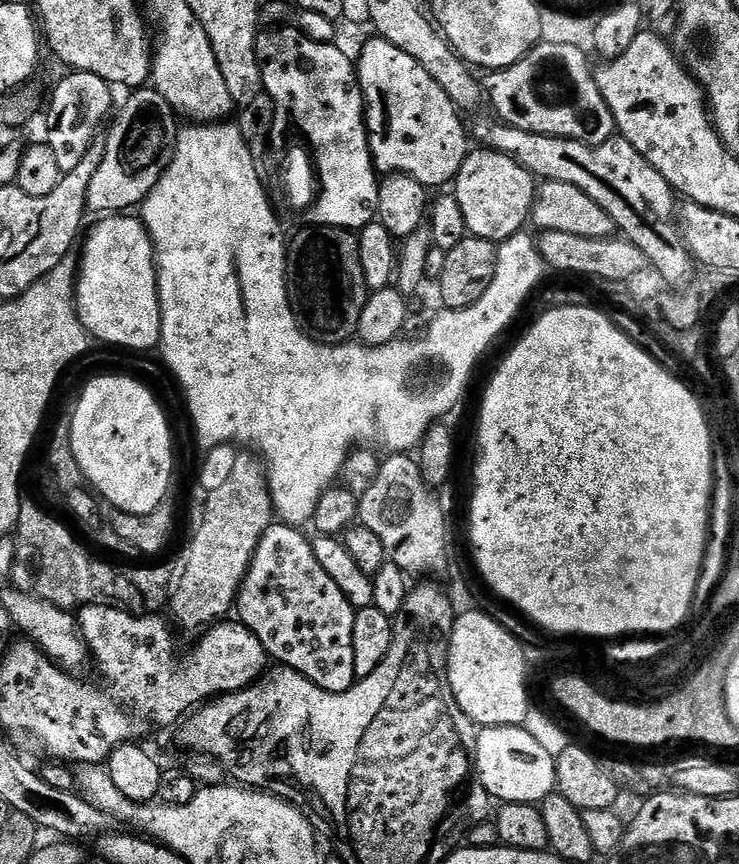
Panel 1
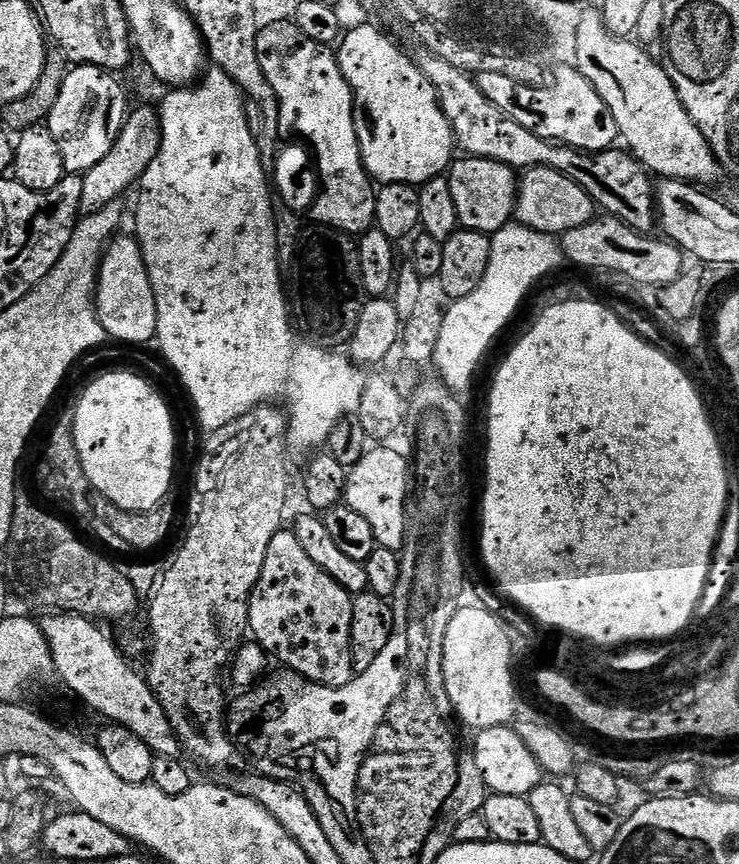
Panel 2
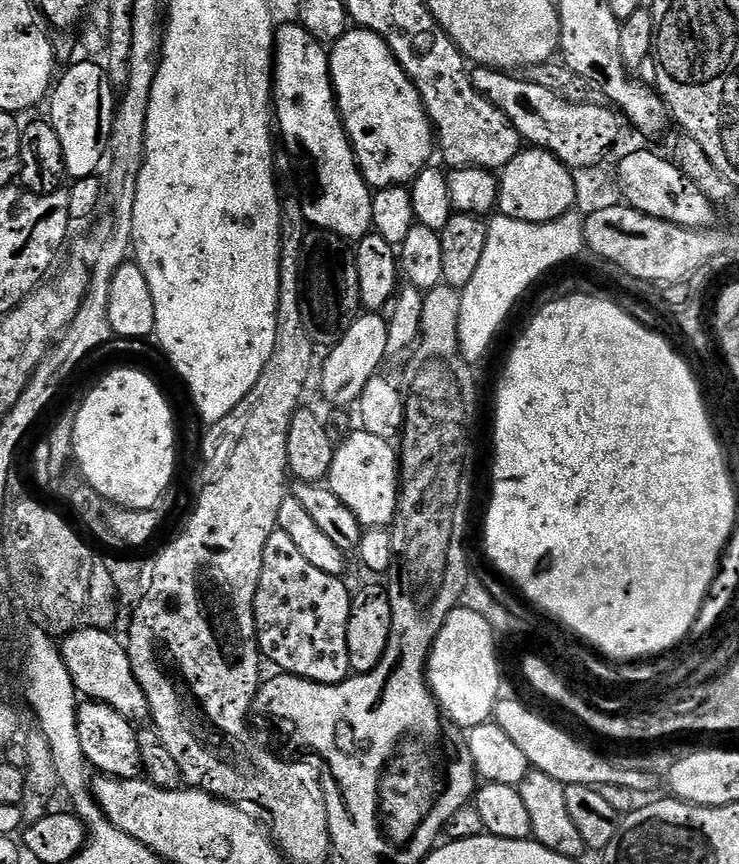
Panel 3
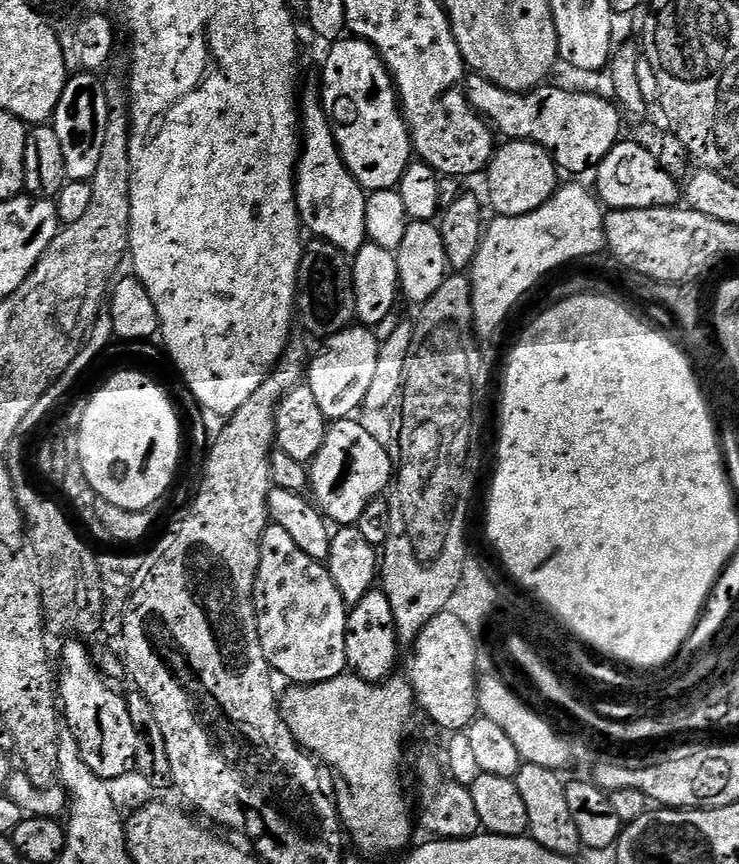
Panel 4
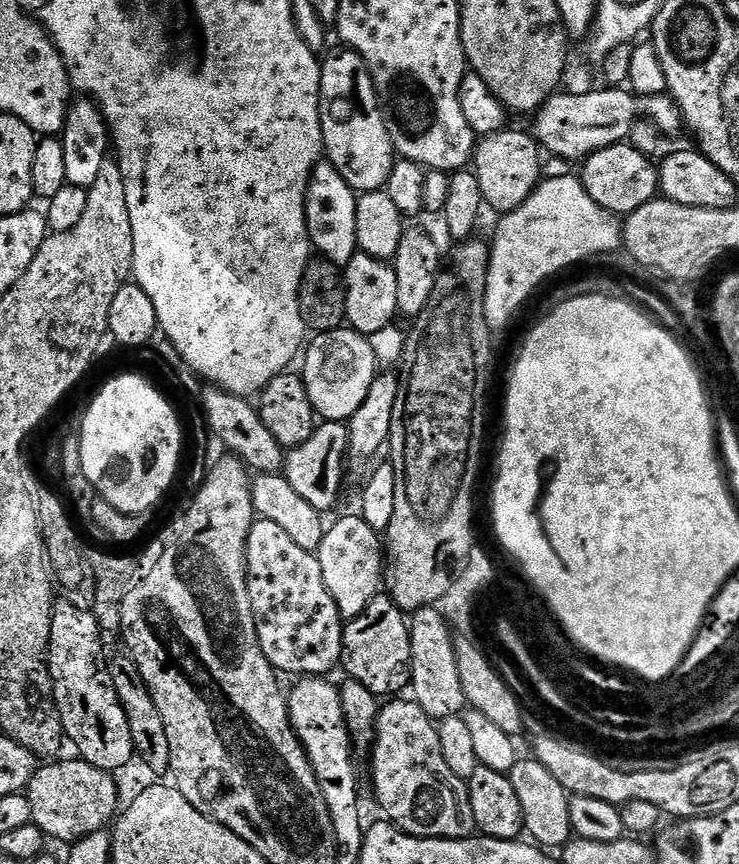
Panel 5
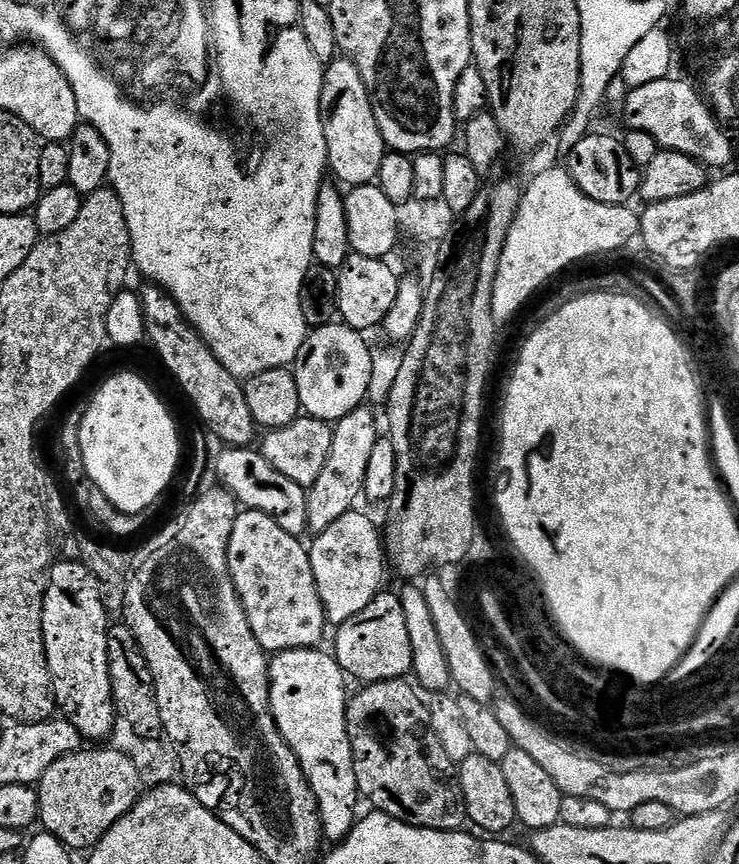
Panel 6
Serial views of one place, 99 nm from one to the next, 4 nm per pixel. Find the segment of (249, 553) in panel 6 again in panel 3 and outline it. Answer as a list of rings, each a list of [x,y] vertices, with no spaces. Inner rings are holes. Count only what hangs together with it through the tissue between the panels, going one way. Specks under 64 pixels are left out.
[[[274,531],[266,538],[266,550],[262,550],[262,574],[254,598],[256,641],[265,661],[277,664],[281,673],[313,680],[315,684],[340,684],[350,675],[350,654],[346,646],[346,626],[350,618],[352,592],[339,576],[325,574],[302,558],[295,543],[282,531]]]

